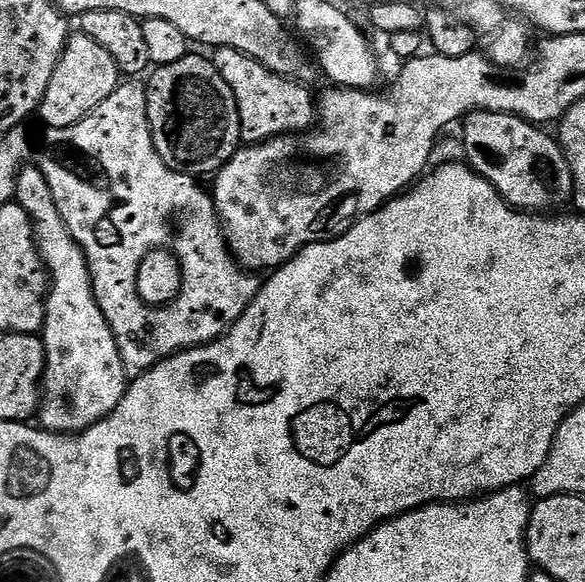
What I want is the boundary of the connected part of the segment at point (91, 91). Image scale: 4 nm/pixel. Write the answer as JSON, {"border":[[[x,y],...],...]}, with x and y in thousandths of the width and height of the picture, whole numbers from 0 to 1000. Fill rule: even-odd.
{"border":[[[137,53],[121,55],[113,65],[113,79],[96,108],[96,122],[89,122],[89,136],[82,141],[82,156],[75,156],[75,170],[68,177],[63,199],[72,201],[70,213],[82,222],[115,222],[137,204],[144,204],[205,144],[205,127],[198,107],[178,81],[171,81],[159,67],[150,67]]]}

